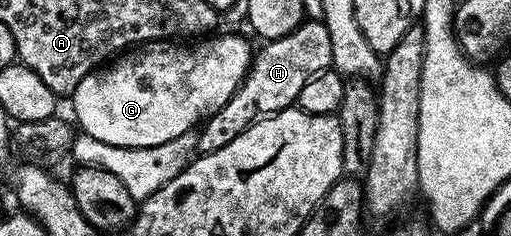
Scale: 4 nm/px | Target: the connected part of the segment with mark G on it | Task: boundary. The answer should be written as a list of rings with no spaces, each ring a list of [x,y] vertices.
[[[218,35],[200,38],[194,44],[195,48],[175,41],[148,43],[136,59],[127,53],[114,60],[115,67],[107,65],[90,71],[81,77],[77,89],[69,96],[71,107],[75,110],[74,122],[89,137],[123,147],[159,146],[202,124],[208,115],[219,111],[221,105],[229,101],[232,93],[239,88],[239,82],[247,76],[253,58],[253,47],[241,36]]]

